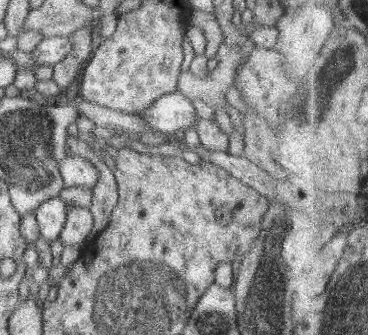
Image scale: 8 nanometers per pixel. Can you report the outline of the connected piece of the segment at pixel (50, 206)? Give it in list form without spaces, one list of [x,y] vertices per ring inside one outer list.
[[[59,196],[42,202],[34,211],[40,236],[52,242],[59,238],[67,220],[66,204]]]

